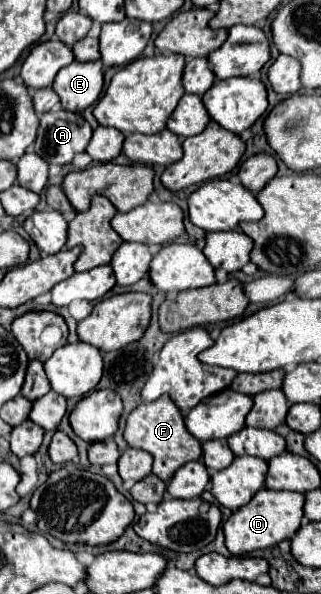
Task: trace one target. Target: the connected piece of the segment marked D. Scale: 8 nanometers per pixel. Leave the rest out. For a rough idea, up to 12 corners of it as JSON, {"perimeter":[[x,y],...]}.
{"perimeter":[[260,488],[224,522],[234,556],[290,540],[304,494]]}

